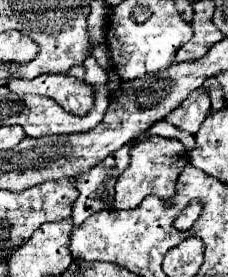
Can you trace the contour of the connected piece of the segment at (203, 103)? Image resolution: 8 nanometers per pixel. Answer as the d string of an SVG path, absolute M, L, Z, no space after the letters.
M195 90L195 92L189 94L189 98L181 106L177 106L171 114L165 116L165 122L173 124L179 130L195 134L199 130L201 122L205 120L209 108L211 108L209 96L201 94L199 90Z

